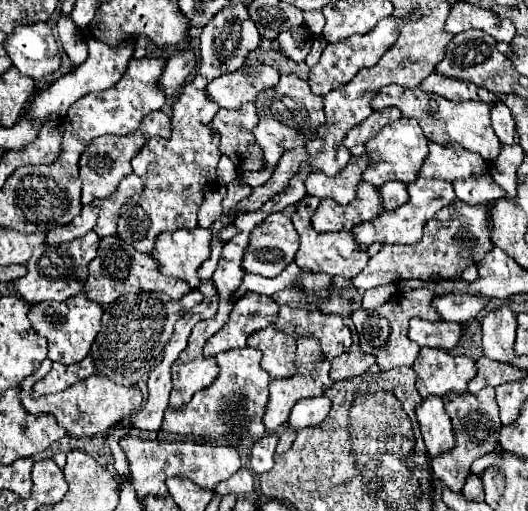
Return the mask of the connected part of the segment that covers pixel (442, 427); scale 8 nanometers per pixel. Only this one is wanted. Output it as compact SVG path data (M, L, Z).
M428 397L416 407L416 419L420 425L422 439L426 443L428 457L434 459L440 453L446 453L454 447L454 429L444 411L440 397Z

